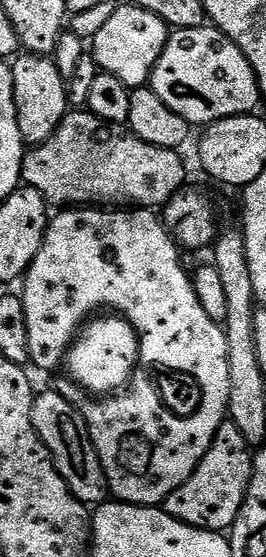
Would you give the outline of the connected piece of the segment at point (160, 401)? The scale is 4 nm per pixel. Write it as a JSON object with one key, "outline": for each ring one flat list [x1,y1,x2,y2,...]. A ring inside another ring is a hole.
{"outline":[[70,206,59,212,62,213,55,220,53,217,47,223,46,239,42,241,42,245,32,262,32,266,26,271,25,277,20,284,20,287,22,287,20,289,20,295,24,302,24,319,28,321,30,364,38,368,62,368,64,361,67,359,67,353,75,341,75,337,78,336,91,317,101,313,103,310,109,310,111,313,121,316,134,327,135,334,139,336,138,365,125,390,119,391,117,394,107,395,105,398,88,398,87,393,78,384,66,378,60,381,59,384,56,384,56,388,63,396,67,396,69,400,73,400,75,404,80,406,82,417,86,420,88,427,90,427,90,440,94,443,96,454,104,466,104,474,110,484,113,499,123,504,141,504,143,506,161,505,172,494,172,490,176,490,184,482,188,482,188,478,196,470,196,466,204,458,206,451,209,450,216,430,227,419,228,342,226,341,226,333,223,325,212,322,212,318,208,318,208,313,205,312,204,306,200,306,200,298,196,298,196,290,194,289,194,281,191,273,189,271,186,273,182,269,183,253,180,251,178,245,175,244,174,237,170,235,170,231,163,224,161,215,157,211,137,206,129,210,107,210,102,206],[181,380,186,384,194,383,198,387,198,409,195,412,186,412,183,416,178,413,178,408,174,405,178,400,178,383]]}

